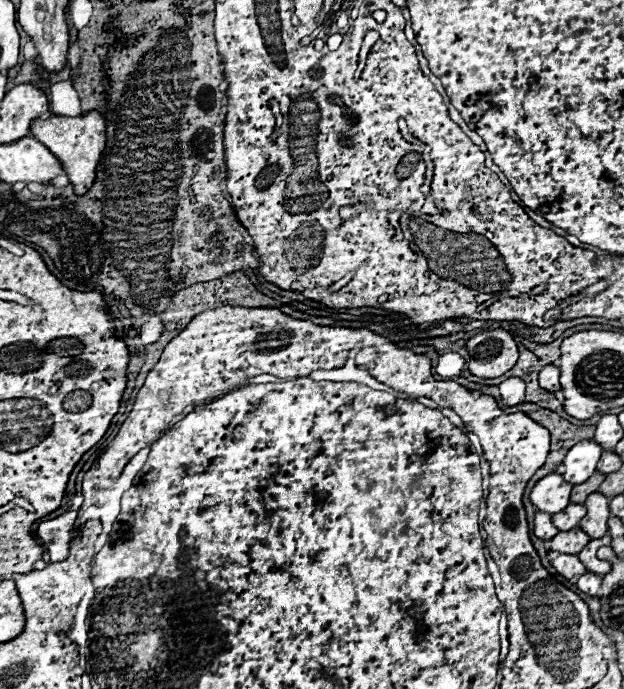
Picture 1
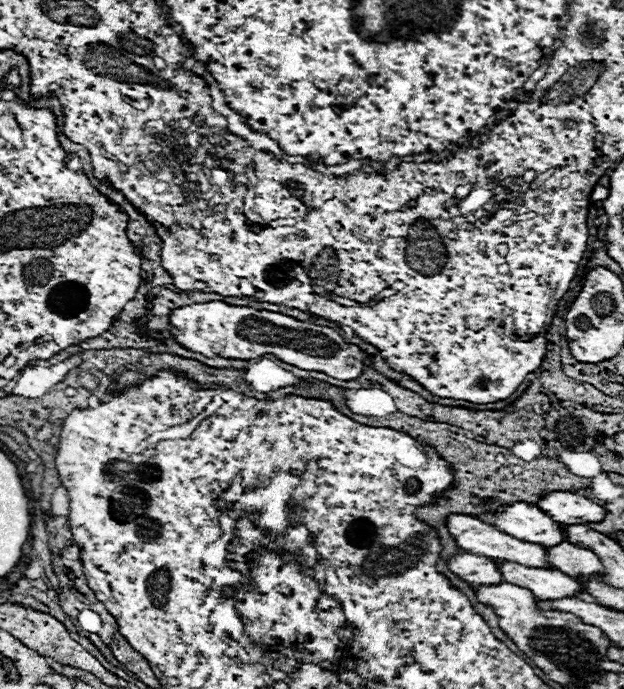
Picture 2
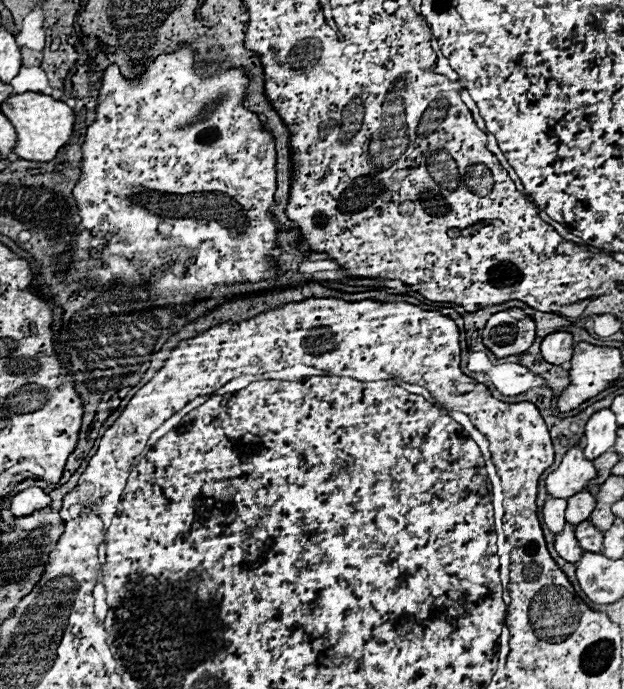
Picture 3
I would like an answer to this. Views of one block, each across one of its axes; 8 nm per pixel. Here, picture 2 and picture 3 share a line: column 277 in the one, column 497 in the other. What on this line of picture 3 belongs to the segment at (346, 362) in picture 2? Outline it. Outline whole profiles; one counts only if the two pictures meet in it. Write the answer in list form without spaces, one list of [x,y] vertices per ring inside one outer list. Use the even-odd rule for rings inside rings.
[[[510,308],[492,314],[482,336],[486,348],[490,348],[498,358],[516,356],[524,354],[532,346],[536,324],[524,310]]]

